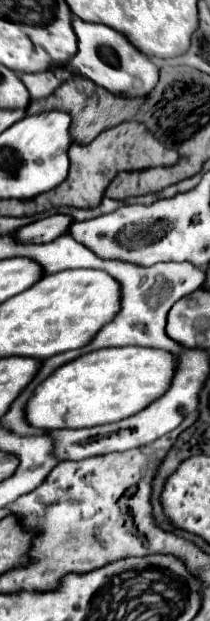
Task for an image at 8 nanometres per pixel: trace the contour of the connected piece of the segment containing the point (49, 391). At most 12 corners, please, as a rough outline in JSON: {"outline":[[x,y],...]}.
{"outline":[[92,351],[26,405],[40,429],[114,423],[168,391],[176,355]]}

